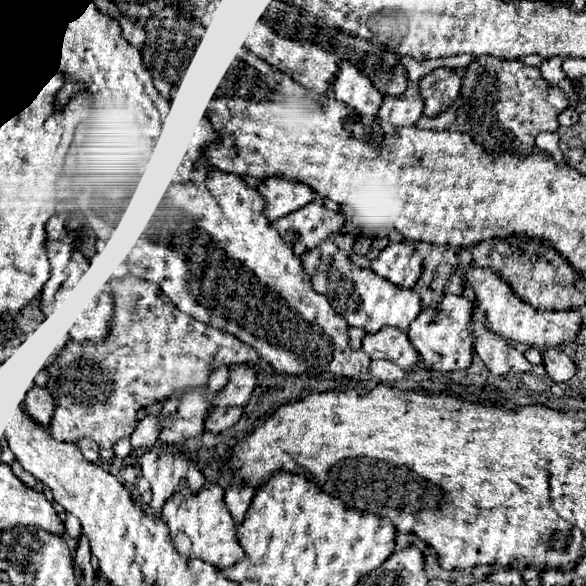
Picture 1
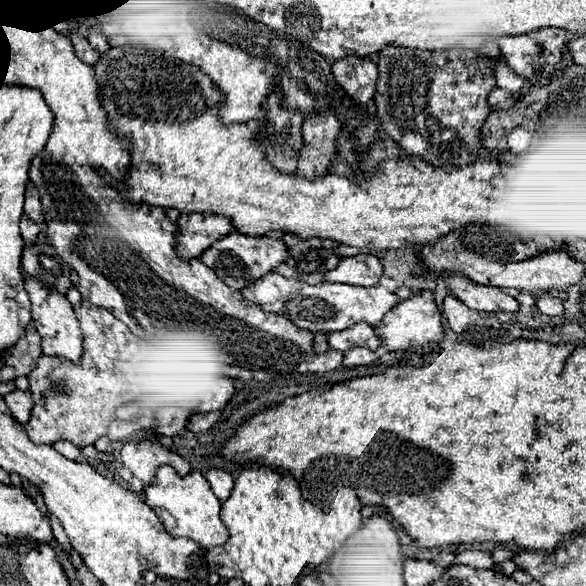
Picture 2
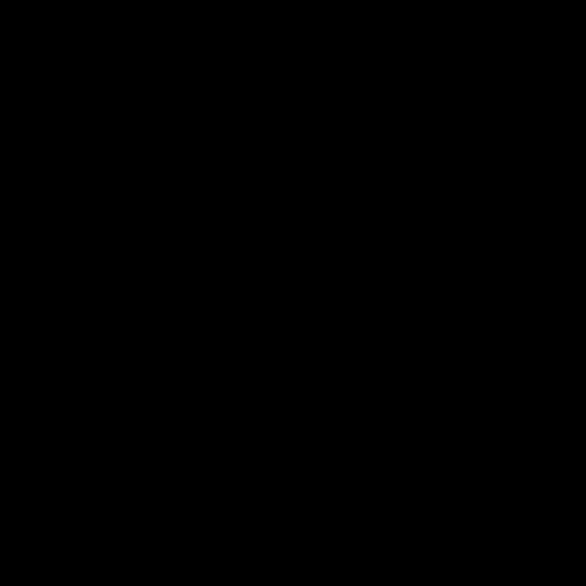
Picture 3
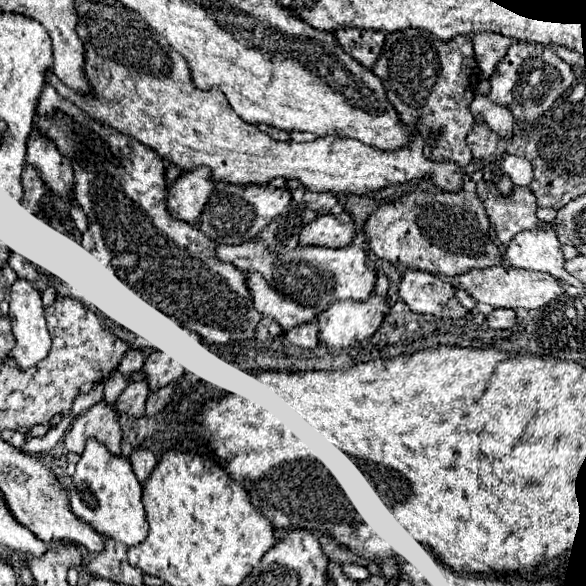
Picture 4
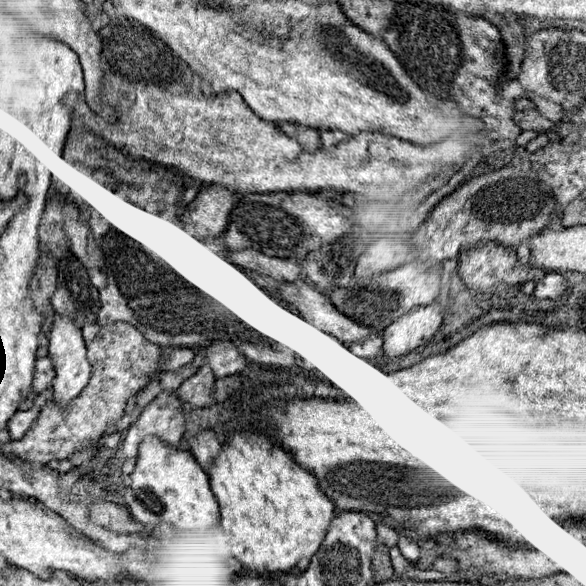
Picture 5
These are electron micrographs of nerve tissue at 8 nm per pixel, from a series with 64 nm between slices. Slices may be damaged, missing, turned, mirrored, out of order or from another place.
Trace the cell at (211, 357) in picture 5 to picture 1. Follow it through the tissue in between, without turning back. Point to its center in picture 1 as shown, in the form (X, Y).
(240, 386)

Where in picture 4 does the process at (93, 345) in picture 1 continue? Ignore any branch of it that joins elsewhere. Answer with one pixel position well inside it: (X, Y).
(80, 351)

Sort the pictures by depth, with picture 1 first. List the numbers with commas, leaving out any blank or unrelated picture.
1, 2, 4, 5

